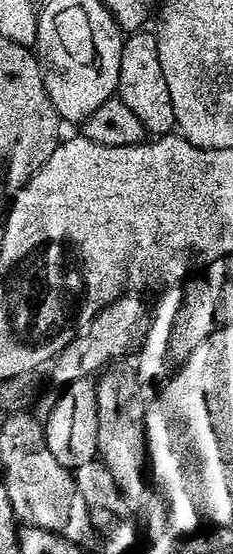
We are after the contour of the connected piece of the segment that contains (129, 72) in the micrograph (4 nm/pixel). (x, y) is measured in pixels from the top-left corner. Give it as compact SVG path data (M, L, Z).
M139 29L123 38L116 95L128 105L128 109L132 109L140 125L144 125L151 136L169 135L175 130L172 96L168 93L168 81L164 81L164 69L160 69L158 36L153 30Z

